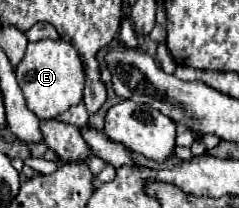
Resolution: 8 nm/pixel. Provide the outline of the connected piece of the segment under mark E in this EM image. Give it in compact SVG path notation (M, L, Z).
M40 40L30 42L24 58L16 66L16 80L26 96L28 110L34 112L40 120L56 118L66 112L70 106L82 100L84 90L84 66L78 56L78 50L64 40Z

